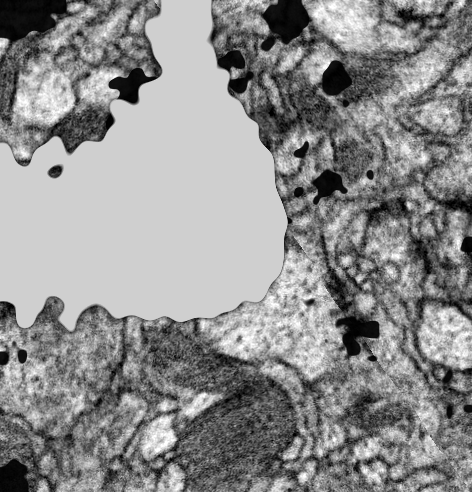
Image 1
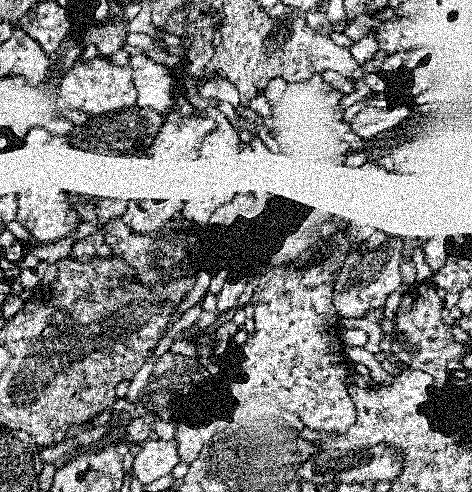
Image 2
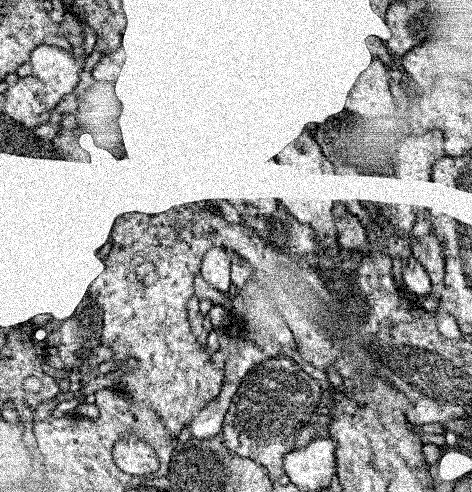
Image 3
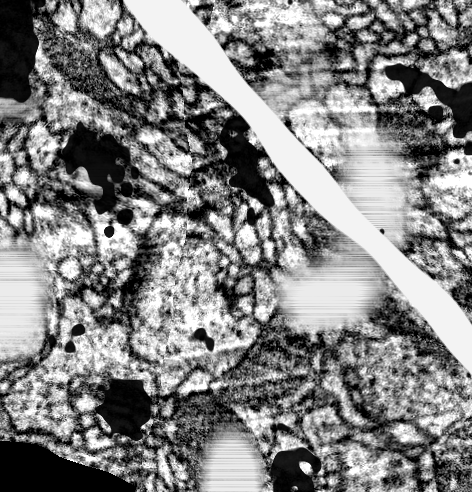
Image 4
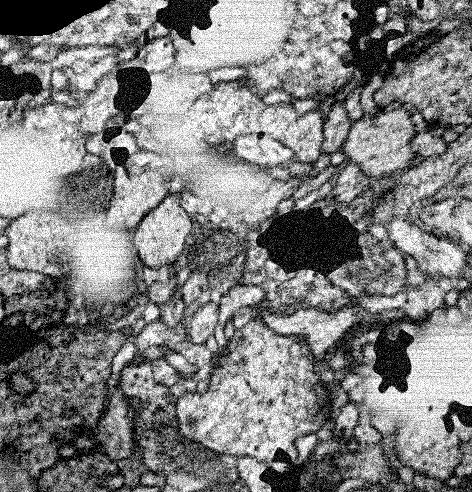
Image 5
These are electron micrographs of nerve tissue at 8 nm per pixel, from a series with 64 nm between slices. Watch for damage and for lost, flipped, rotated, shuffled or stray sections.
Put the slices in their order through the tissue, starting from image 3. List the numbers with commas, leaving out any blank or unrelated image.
3, 2, 4, 1, 5

